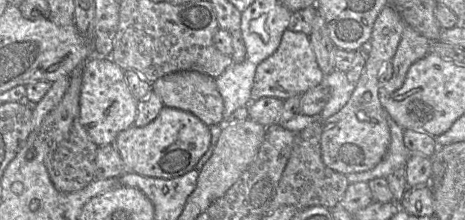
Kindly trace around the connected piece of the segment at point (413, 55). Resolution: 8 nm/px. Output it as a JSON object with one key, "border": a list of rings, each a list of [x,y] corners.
{"border":[[[405,25],[396,53],[391,60],[392,77],[381,85],[387,95],[391,95],[403,85],[410,66],[429,53],[431,43],[412,27]]]}

